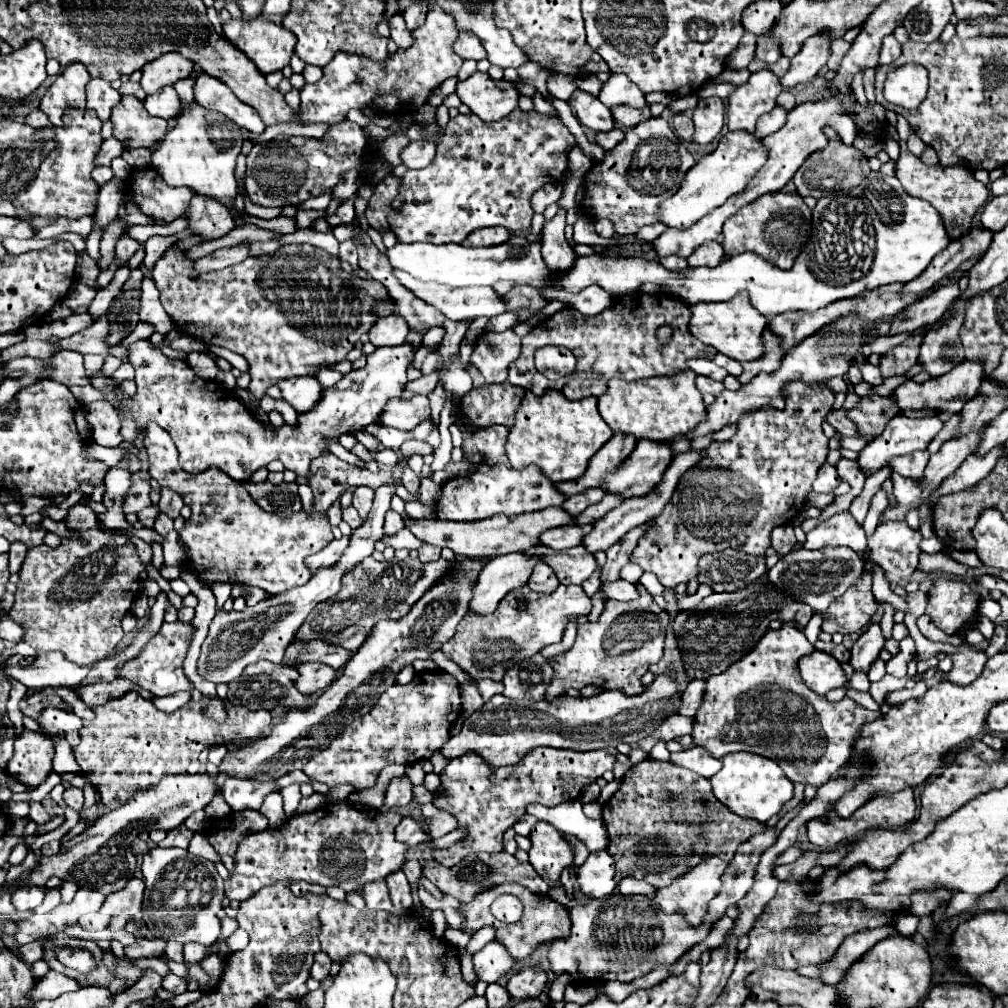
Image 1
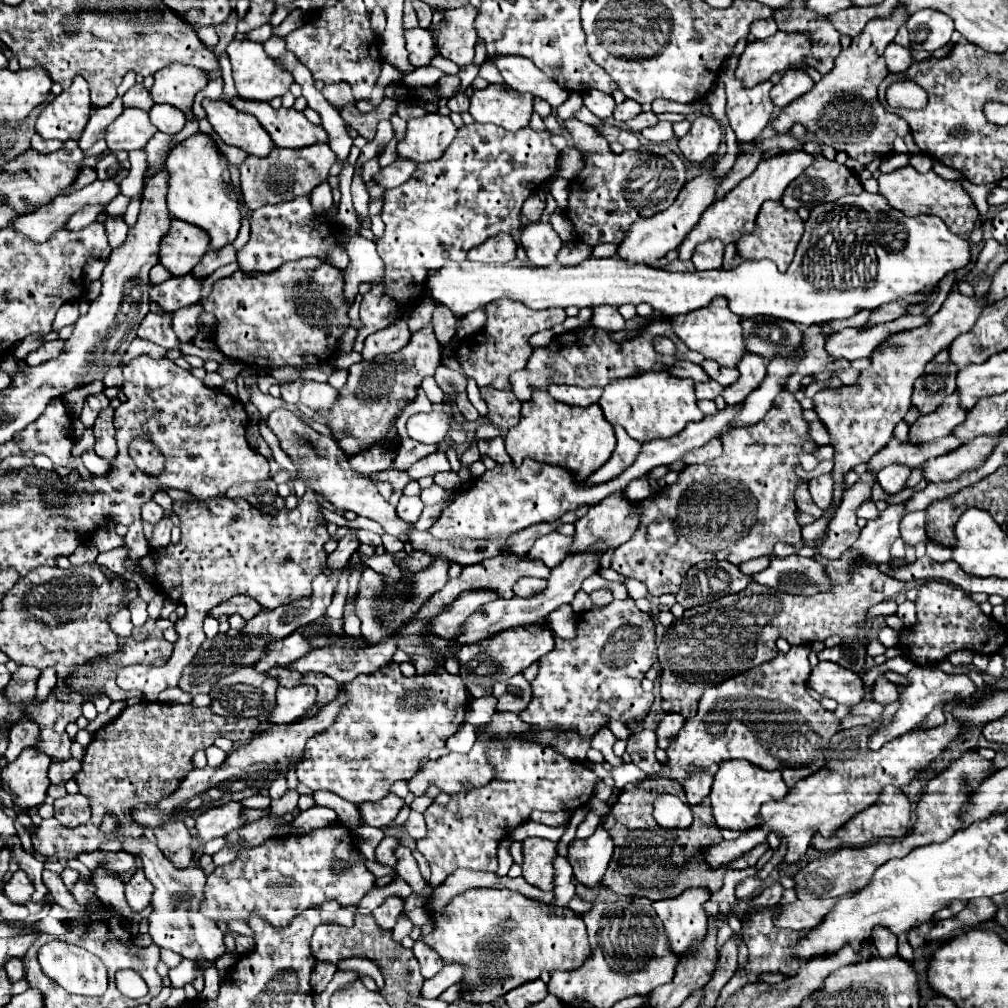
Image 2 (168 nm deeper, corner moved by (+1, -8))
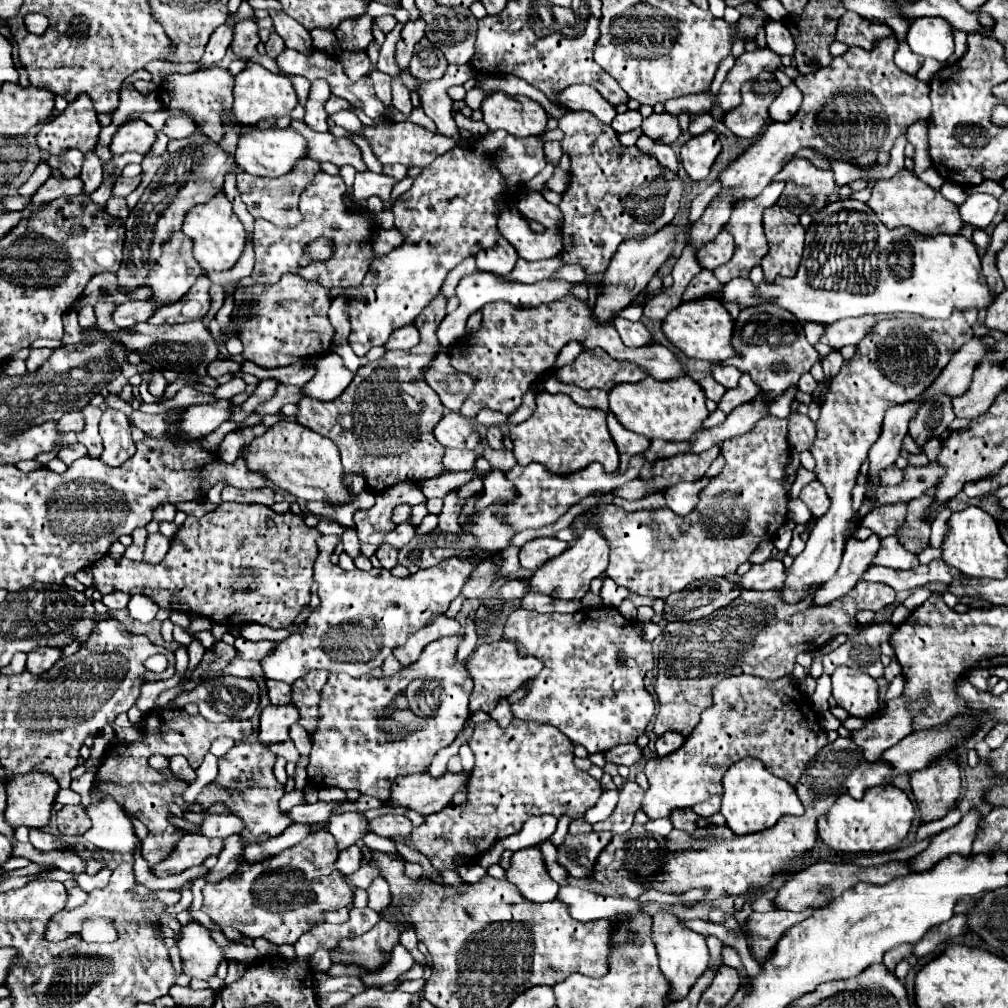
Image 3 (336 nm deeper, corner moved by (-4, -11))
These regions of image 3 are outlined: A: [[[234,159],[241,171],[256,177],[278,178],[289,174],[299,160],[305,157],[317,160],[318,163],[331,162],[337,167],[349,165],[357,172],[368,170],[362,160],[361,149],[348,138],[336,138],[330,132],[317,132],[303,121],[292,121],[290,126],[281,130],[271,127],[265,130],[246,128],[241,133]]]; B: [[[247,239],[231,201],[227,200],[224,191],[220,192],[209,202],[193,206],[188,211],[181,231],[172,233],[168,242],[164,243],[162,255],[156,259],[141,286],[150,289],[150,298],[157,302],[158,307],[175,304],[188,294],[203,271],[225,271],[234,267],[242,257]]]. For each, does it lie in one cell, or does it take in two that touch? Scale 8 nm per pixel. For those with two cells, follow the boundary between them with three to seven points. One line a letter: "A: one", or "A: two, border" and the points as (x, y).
A: two, border (290, 125), (306, 140), (307, 156)
B: two, border (180, 231), (191, 241), (193, 258), (202, 271)

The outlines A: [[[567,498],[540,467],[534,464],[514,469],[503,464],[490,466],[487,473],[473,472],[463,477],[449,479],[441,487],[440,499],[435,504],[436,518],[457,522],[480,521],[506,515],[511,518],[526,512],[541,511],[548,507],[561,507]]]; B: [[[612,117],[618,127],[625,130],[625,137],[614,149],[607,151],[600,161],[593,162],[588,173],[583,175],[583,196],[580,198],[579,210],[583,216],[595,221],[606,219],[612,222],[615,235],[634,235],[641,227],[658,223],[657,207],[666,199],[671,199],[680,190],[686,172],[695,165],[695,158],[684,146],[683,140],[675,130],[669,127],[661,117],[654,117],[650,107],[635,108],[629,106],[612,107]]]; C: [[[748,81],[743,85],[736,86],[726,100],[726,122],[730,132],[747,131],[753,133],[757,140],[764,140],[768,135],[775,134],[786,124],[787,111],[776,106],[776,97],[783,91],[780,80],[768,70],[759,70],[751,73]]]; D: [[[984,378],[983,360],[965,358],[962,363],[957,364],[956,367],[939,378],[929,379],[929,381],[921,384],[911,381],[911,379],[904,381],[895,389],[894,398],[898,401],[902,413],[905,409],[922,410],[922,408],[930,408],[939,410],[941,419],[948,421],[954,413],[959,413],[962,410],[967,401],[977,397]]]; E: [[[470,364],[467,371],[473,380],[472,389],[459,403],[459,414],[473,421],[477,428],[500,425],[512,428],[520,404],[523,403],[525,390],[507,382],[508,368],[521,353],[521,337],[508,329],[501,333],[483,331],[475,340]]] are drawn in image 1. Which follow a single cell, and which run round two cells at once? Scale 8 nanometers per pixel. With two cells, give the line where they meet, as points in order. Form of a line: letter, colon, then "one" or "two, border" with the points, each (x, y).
A: one
B: two, border (652, 116), (638, 123), (625, 130)
C: two, border (775, 106), (757, 119), (753, 132)
D: one
E: two, border (469, 364), (489, 383), (506, 382)

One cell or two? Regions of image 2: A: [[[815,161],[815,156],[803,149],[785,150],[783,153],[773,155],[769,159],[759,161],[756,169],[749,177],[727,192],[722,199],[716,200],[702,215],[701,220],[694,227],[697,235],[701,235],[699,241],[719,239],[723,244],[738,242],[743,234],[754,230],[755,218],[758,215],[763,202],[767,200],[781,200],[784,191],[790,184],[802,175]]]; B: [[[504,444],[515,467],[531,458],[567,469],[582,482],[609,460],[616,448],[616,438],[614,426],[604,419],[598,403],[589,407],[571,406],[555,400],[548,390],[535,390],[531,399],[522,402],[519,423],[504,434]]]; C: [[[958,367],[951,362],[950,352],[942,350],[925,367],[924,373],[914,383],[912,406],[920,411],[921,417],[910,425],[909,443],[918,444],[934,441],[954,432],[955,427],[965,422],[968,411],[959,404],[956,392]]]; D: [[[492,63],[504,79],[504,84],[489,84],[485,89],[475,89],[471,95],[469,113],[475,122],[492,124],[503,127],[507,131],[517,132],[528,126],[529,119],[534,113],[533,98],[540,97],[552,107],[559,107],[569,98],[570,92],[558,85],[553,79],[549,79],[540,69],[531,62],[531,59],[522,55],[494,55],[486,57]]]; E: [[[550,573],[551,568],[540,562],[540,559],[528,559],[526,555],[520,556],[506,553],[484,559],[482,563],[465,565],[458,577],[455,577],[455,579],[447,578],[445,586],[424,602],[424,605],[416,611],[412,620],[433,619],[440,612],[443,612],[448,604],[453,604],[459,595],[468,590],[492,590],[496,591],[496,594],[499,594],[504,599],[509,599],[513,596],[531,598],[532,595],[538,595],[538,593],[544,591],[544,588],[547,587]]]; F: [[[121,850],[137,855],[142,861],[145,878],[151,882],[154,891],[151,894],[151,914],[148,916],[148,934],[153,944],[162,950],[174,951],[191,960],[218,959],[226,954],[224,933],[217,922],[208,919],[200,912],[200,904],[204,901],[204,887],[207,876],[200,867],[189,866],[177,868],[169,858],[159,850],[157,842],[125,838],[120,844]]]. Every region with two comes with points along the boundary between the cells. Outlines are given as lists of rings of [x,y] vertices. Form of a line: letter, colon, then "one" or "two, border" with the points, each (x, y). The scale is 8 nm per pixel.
A: one
B: one
C: two, border (955, 392), (952, 391), (929, 413), (921, 414)
D: two, border (504, 84), (523, 93), (534, 95)
E: two, border (546, 580), (535, 576), (520, 577), (511, 588), (515, 595)
F: one

